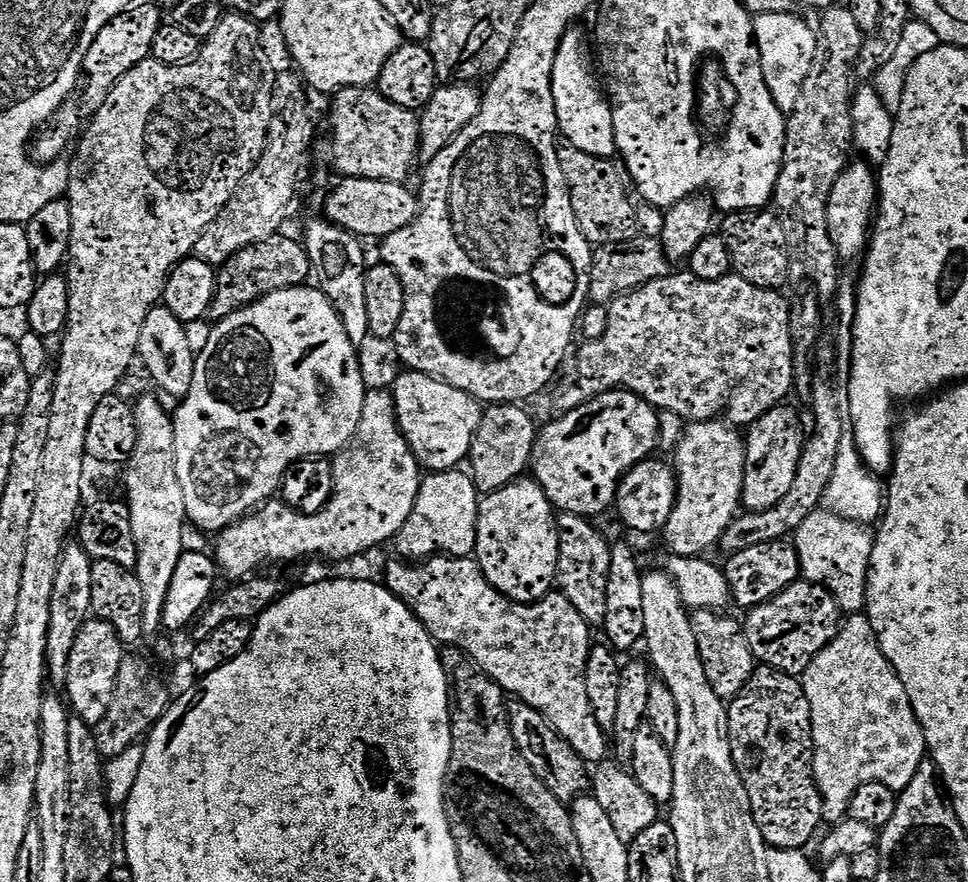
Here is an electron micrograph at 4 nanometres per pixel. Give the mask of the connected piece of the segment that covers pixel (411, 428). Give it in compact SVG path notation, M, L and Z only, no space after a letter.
M413 371L397 375L390 391L397 427L421 471L428 474L449 473L456 464L467 459L476 425L476 414L470 411L472 406L466 401L469 399L462 398L464 400L458 402L458 396L441 381Z

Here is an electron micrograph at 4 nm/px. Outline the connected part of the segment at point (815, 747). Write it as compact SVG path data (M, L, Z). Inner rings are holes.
M855 614L849 615L841 623L839 632L829 644L821 650L819 654L808 664L802 675L804 687L804 698L809 704L809 714L807 719L810 721L810 759L812 765L812 775L815 776L815 785L820 792L823 800L823 819L830 822L829 825L835 826L845 819L849 811L849 804L852 796L861 786L872 781L880 781L888 785L893 792L899 794L901 790L921 775L920 763L926 760L926 745L924 743L924 731L922 726L916 721L916 715L912 709L910 698L902 686L902 682L897 678L896 672L892 669L892 663L882 654L880 643L876 640L876 635L872 629L872 623L869 622L867 615Z

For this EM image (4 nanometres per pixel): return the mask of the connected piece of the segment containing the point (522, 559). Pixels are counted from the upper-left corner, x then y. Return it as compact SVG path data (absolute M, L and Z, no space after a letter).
M520 480L487 493L475 513L476 549L474 560L480 563L484 576L504 596L517 600L520 606L543 601L558 576L560 538L552 525L554 509L535 485Z

